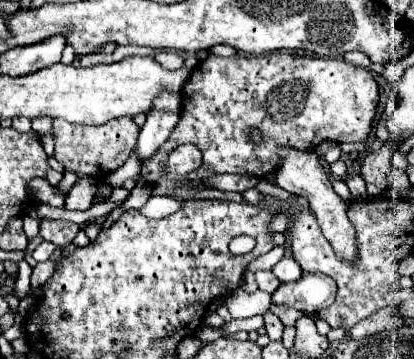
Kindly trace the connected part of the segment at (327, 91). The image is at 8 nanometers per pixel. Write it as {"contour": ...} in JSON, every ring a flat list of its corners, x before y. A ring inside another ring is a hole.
{"contour":[[271,52,265,56,237,54,231,58,221,58,209,54,199,66,193,68,189,80,183,86,183,106,181,118,153,158,143,162,141,178,149,184,155,184,167,164,169,152,177,146,189,142,195,144,201,154,201,166,189,174,189,180,201,180,209,174,247,174,265,178,273,174,281,164,281,148,295,150,315,150,323,140,331,142,365,142,371,132,371,122,377,110,377,82,373,74,361,66,347,64,341,58,313,58,307,54,289,54,289,52],[251,132,259,132,259,140,251,140]]}

